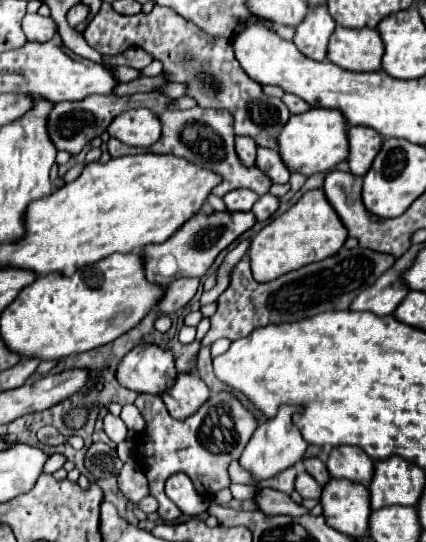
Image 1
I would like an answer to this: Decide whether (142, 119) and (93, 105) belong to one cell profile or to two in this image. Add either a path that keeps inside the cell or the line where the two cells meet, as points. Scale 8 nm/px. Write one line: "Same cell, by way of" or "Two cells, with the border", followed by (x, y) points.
Two cells, with the border (107, 131), (109, 124), (117, 116), (132, 109), (149, 109), (159, 117)

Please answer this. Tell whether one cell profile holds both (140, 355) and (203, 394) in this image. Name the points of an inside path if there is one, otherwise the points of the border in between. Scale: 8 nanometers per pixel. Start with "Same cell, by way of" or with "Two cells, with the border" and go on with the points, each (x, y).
Two cells, with the border (160, 395), (163, 392), (166, 392), (170, 387), (172, 387), (172, 385), (175, 383), (175, 380), (177, 379), (178, 373)

